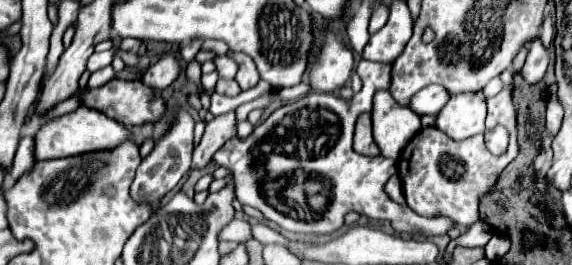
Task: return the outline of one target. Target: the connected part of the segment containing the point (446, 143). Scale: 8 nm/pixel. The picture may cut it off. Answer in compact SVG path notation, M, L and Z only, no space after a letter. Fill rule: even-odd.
M506 86L492 98L486 98L488 116L486 116L486 130L496 126L504 126L510 134L508 150L500 156L494 156L486 144L484 134L466 138L462 142L454 142L452 138L438 138L436 128L422 128L412 142L404 148L404 154L398 158L398 174L402 178L406 204L422 216L448 216L458 226L468 228L480 220L480 200L486 194L492 194L502 170L516 158L518 154L518 140L516 140L516 108L512 104L512 86ZM458 162L458 168L452 166Z

